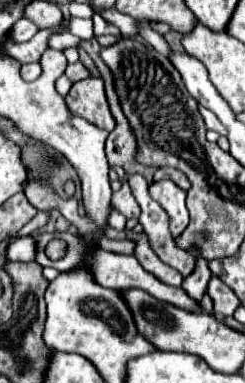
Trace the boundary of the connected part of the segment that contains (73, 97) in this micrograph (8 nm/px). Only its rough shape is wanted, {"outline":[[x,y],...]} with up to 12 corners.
{"outline":[[74,83],[70,111],[106,131],[116,123],[108,109],[104,83]]}

